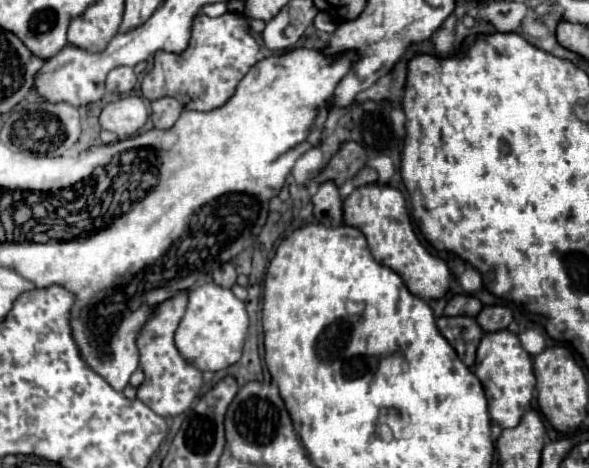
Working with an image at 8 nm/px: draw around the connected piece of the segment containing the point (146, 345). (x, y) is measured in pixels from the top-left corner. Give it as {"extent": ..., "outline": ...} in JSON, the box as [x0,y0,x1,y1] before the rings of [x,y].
{"extent":[136,290,204,416],"outline":[[[180,290],[168,300],[160,302],[152,310],[152,316],[142,326],[136,338],[136,344],[140,350],[140,368],[146,376],[142,386],[138,388],[138,400],[142,400],[146,406],[150,406],[160,416],[176,416],[188,410],[204,382],[202,372],[196,366],[192,366],[188,360],[184,360],[174,344],[174,332],[184,316],[186,304],[188,304],[188,290]]]}

